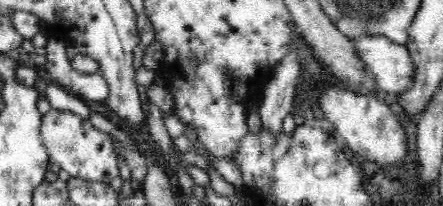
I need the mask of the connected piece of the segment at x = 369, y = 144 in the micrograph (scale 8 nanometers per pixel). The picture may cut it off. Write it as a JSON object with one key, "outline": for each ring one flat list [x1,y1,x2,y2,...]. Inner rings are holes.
{"outline":[[328,86,324,88,324,94,318,104,322,114,334,124,336,132,354,153,382,168,404,162,405,154,408,154,405,126,399,115,392,113,384,100,372,94,360,96,360,93,350,92,350,89,342,90,338,86]]}

